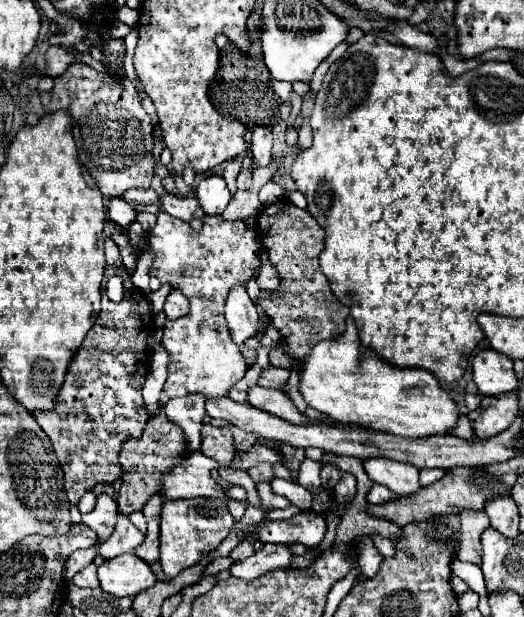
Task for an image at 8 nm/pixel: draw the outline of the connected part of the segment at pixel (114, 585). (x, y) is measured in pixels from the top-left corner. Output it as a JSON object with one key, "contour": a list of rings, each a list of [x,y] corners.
{"contour":[[[124,554],[124,556],[116,556],[116,560],[104,560],[102,566],[98,566],[98,580],[104,592],[114,594],[118,598],[122,596],[136,596],[138,592],[150,588],[152,584],[156,584],[156,574],[152,572],[150,564],[144,564],[144,560],[140,560],[136,554]]]}

